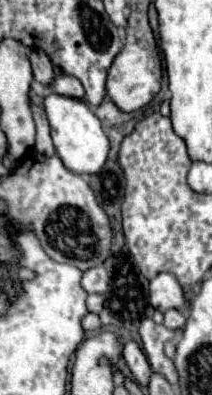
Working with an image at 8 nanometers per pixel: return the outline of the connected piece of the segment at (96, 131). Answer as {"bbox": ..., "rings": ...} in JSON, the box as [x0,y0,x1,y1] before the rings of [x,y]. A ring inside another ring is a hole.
{"bbox":[45,93,109,175],"rings":[[[49,93],[45,97],[45,113],[51,125],[51,135],[53,135],[57,155],[63,161],[63,165],[75,175],[81,173],[97,175],[109,155],[109,139],[103,131],[101,121],[89,111],[89,107],[83,101],[69,99],[57,93]]]}

